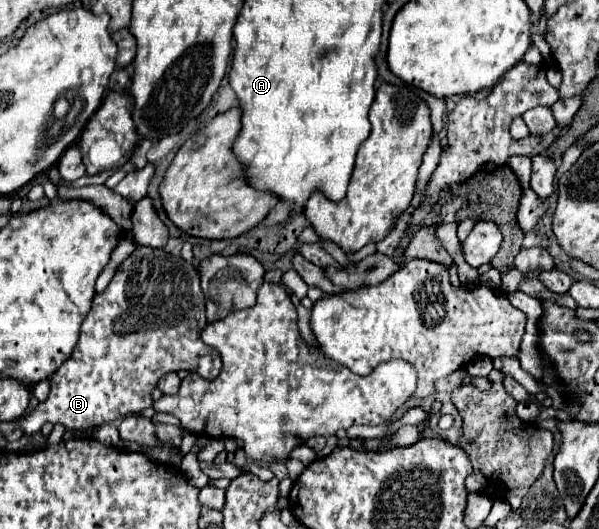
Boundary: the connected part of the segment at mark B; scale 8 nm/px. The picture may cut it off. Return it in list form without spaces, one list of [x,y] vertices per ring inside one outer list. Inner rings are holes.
[[[137,247],[135,253],[117,269],[105,291],[93,297],[93,307],[83,319],[77,347],[57,369],[57,373],[51,375],[51,391],[47,401],[39,403],[17,423],[25,429],[25,433],[37,433],[43,423],[61,423],[65,429],[99,427],[151,407],[151,391],[169,371],[189,369],[199,371],[199,375],[205,379],[217,377],[221,371],[221,355],[217,349],[201,341],[205,325],[205,295],[199,285],[197,269],[185,259],[167,253],[165,249]]]

